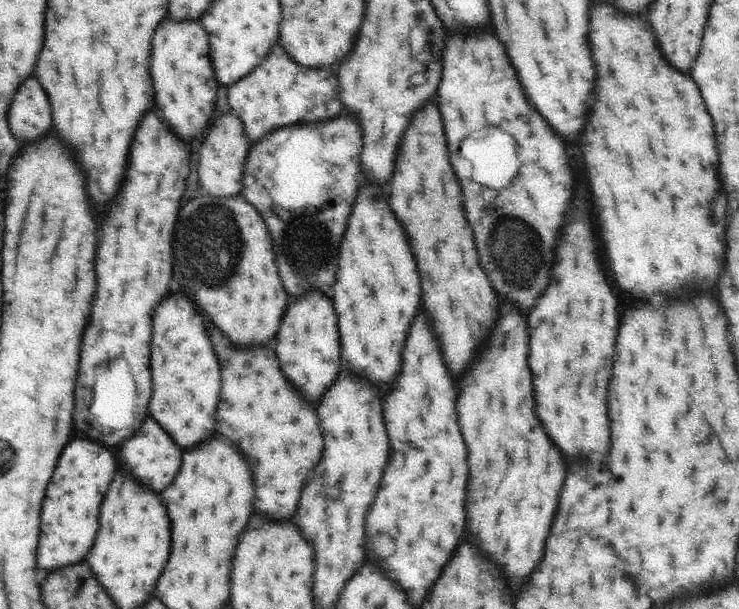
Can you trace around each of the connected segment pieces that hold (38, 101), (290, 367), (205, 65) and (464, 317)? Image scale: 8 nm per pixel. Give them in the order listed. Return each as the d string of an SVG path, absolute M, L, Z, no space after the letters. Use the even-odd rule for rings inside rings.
M28 78L18 88L8 110L12 134L22 142L34 142L52 128L52 122L52 108L44 88L38 80Z
M310 290L286 308L280 330L276 334L276 354L284 376L294 384L310 402L318 402L320 396L330 388L340 370L340 334L338 316L332 300L320 290ZM306 382L306 384L304 384Z
M164 18L154 34L152 80L156 90L156 104L164 120L180 136L196 136L210 120L214 110L218 81L210 58L209 34L199 21L174 22Z
M434 102L426 104L412 116L408 126L390 180L390 208L410 234L412 252L422 274L422 302L430 320L434 320L444 360L450 372L460 376L498 318L498 296L478 264L474 232L464 216L464 194L448 160L438 106Z

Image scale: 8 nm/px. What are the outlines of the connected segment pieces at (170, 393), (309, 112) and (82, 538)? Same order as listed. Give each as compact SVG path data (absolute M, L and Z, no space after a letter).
M180 292L156 304L152 322L152 386L149 416L160 422L182 448L192 448L214 432L220 366L202 314L198 314L196 304Z
M280 44L272 46L272 54L250 74L228 88L228 104L242 123L252 144L263 139L276 128L294 122L318 122L340 114L342 102L338 98L338 76L332 68L304 68L298 66Z
M74 438L64 448L42 504L42 534L38 548L40 568L50 572L78 564L86 558L86 552L92 548L98 532L100 504L118 470L116 462L116 456L108 448L88 438Z

